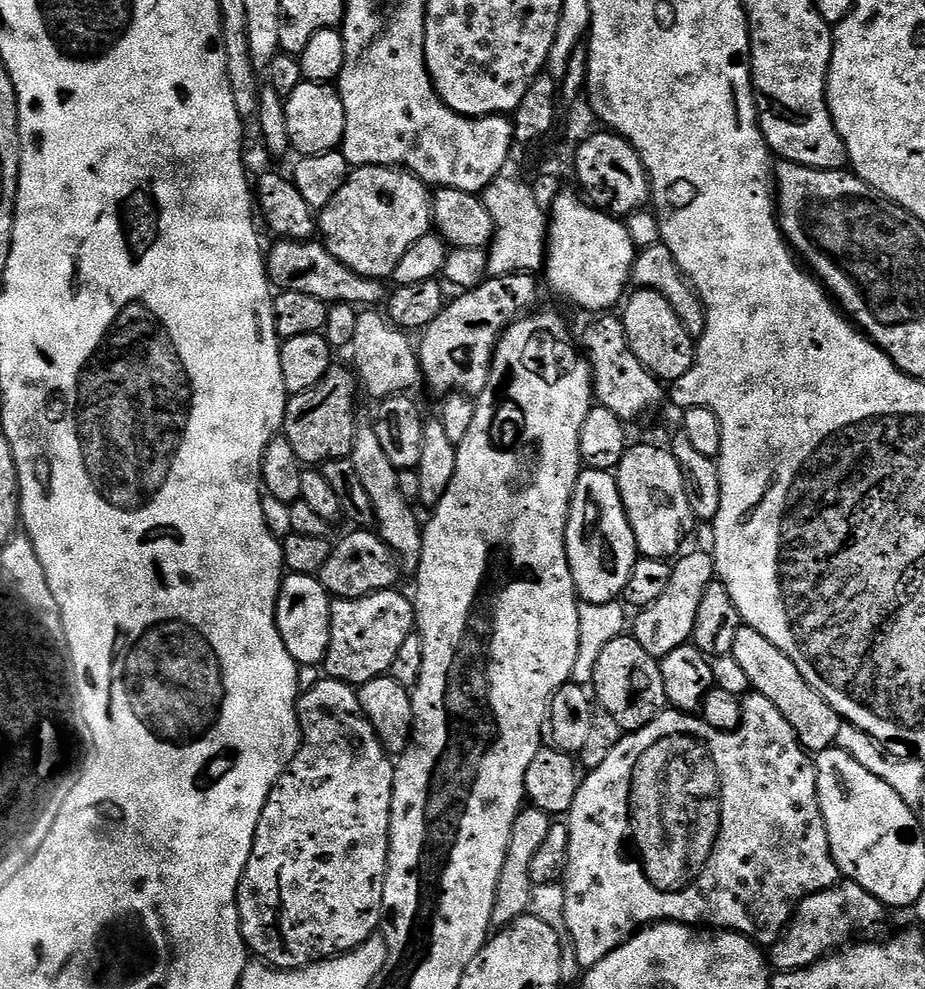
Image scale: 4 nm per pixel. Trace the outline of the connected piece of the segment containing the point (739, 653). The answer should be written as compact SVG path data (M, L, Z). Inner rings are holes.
M741 626L734 638L732 657L748 675L751 691L762 694L762 698L770 698L770 702L778 706L778 714L782 714L782 718L790 722L800 745L809 753L825 752L839 741L842 721L834 706L830 706L830 702L826 702L826 698L822 698L822 694L818 694L818 690L814 690L814 686L806 682L806 678L802 678L798 666L794 666L794 662L790 662L790 658L786 658L786 654L782 654L782 650L774 646L774 642L762 638L758 630Z

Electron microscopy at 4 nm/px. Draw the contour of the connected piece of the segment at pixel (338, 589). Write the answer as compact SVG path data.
M352 530L349 536L335 541L330 558L326 558L326 566L318 573L318 579L327 590L329 597L338 600L357 600L387 588L397 587L396 579L402 573L397 565L396 556L372 530Z

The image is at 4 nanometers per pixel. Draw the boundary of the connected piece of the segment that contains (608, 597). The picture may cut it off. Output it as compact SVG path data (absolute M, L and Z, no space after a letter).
M585 467L576 483L576 493L572 496L572 509L568 512L568 565L574 578L576 595L586 604L605 604L620 600L628 581L628 572L634 570L638 559L634 530L628 521L624 503L615 475Z

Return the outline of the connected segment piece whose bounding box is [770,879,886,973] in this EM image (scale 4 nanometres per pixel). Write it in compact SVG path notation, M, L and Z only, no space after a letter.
M841 879L832 888L807 896L780 939L770 948L770 964L777 973L796 972L817 964L825 956L843 949L853 939L852 932L868 932L884 920L886 906L874 894L862 890L853 880Z

